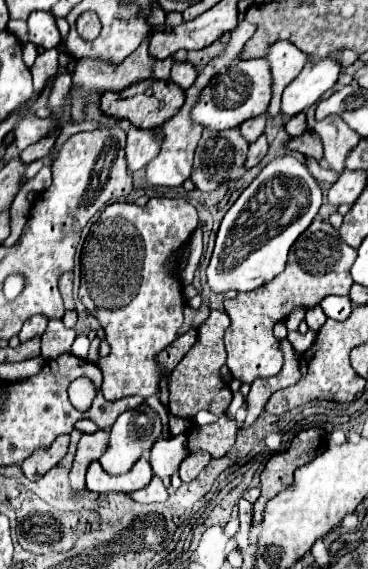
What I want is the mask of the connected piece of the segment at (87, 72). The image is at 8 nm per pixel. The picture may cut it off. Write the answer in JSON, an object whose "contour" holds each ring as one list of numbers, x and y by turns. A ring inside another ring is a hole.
{"contour":[[148,39,130,55,124,59,122,65,106,65,98,59,82,59,76,63,76,69,72,73,72,113,70,113,70,119,72,123,82,123,86,119,86,97,96,93,98,97,102,97,106,91,112,91,112,93,120,93,124,89,128,89,130,85,138,83,138,81,148,81,148,79,156,79,156,81,170,81,170,71,174,67,174,63,184,63,186,61,186,51,178,51,174,53,172,57,164,59,164,61,158,61,158,59,152,59,148,55]]}

